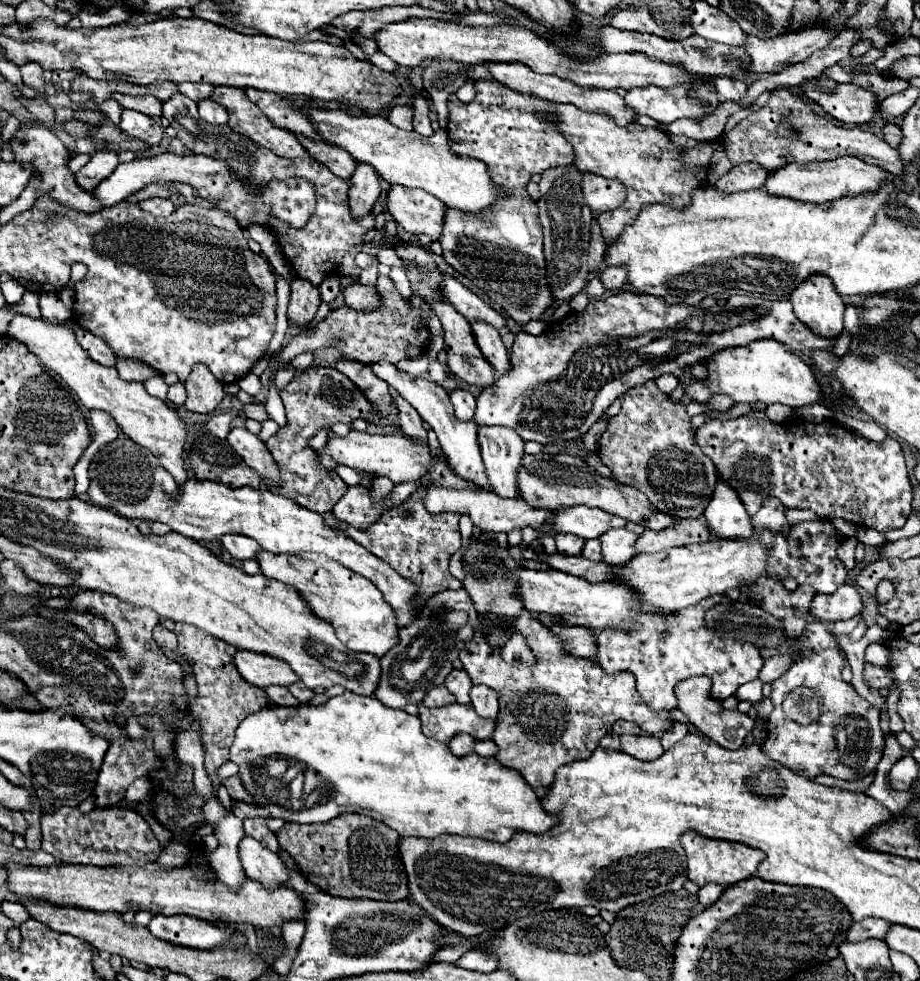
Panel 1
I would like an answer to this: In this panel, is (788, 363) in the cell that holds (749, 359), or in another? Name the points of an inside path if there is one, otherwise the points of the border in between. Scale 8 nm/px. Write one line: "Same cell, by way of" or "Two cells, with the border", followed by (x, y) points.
Same cell, by way of (789, 362)

